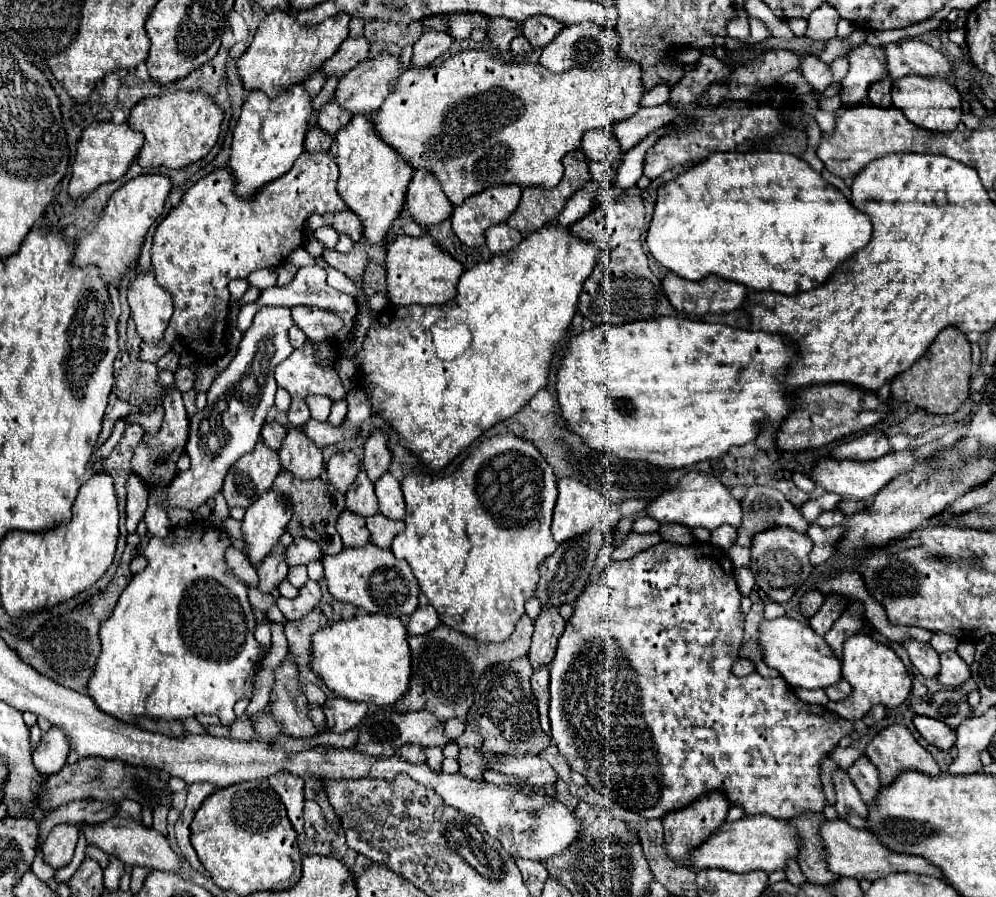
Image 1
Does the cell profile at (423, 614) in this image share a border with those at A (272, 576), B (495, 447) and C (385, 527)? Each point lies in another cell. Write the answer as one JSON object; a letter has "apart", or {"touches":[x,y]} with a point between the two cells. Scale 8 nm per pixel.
{"A":"apart","B":{"touches":[436,612]},"C":"apart"}

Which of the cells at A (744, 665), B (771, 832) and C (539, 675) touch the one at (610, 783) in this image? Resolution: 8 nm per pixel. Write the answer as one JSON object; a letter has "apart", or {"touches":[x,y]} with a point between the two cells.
{"A":{"touches":[739,675]},"B":{"touches":[767,815]},"C":{"touches":[549,699]}}

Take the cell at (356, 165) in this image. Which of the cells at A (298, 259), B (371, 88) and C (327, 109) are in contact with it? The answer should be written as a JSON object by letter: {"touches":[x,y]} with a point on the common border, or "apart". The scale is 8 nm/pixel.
{"A":"apart","B":{"touches":[362,113]},"C":{"touches":[343,125]}}

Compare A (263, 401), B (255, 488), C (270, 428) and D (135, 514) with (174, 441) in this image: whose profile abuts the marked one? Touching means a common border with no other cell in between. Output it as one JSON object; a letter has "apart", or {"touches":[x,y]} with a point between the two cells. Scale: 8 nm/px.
{"A":{"touches":[187,435]},"B":"apart","C":"apart","D":{"touches":[141,478]}}

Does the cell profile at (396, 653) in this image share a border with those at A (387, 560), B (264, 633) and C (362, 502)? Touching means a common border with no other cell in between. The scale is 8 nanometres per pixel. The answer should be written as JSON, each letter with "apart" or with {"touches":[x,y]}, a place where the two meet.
{"A":{"touches":[383,614]},"B":"apart","C":"apart"}

